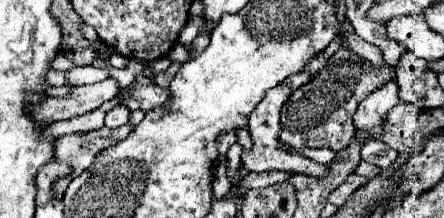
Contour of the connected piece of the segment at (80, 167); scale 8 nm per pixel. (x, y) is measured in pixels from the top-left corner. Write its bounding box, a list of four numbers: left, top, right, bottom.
[53,124,133,198]

